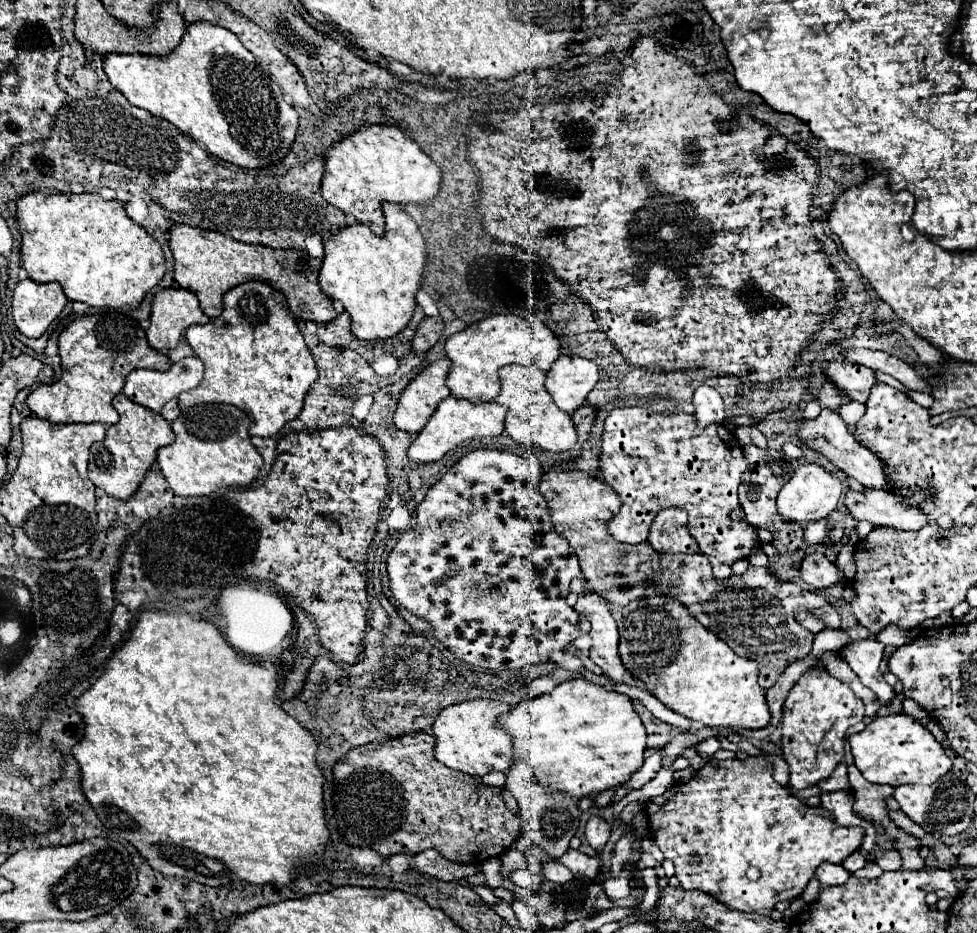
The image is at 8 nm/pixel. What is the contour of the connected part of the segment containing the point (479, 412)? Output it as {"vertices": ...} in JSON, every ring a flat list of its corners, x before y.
{"vertices":[[455,396,445,398,435,414,429,418,427,426,417,434,417,440,409,446,407,456,409,460,417,464,431,464,441,460,449,450,455,446,473,440,473,438,491,438,491,436,501,436,505,432,505,416,507,408,497,404,497,402,485,402,485,404,471,404,467,400,459,400]]}

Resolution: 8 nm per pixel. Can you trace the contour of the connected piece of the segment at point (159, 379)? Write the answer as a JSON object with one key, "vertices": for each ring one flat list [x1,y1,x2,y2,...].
{"vertices":[[183,358,175,362,165,372,155,370,133,370,127,380,123,394,153,412,161,412,161,408,177,398,181,392,189,392,197,388,203,380,203,362,193,358]]}

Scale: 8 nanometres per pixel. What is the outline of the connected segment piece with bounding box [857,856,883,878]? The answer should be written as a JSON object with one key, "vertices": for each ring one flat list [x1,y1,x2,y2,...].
{"vertices":[[870,856,870,859,867,859,867,864,863,870,859,870,859,878,877,878,883,874,883,870,875,864,875,856]]}

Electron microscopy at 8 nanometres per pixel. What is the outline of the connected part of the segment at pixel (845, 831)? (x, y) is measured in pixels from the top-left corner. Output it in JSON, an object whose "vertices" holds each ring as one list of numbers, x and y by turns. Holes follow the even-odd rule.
{"vertices":[[749,756,745,760,713,758,687,784,673,784,663,796,651,798,645,804,653,840,665,858,675,864,681,888,703,890,733,910,769,916,777,902,791,902,803,892,819,864,841,864,859,848,863,840,861,828,835,824,825,808,811,808,797,800,771,774,773,766,763,756],[749,868,757,868,761,876,749,880,745,874]]}

